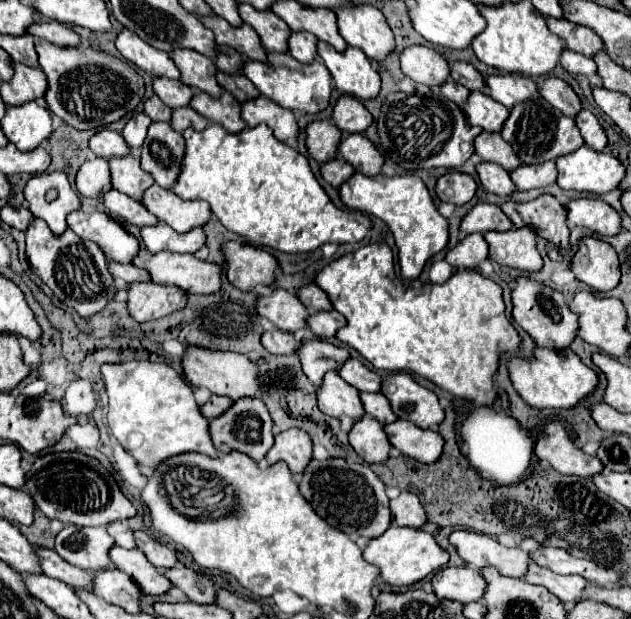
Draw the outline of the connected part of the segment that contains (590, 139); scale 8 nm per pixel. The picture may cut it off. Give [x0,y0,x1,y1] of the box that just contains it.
[575,110,607,150]

